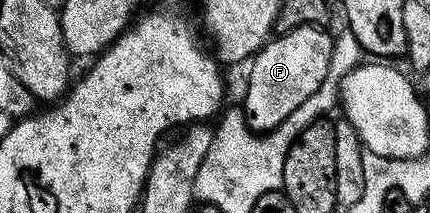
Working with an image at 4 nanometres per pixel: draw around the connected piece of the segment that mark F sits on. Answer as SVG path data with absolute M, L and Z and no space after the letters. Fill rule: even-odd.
M302 25L272 36L267 44L254 54L247 73L247 94L241 109L247 123L257 134L268 133L277 128L291 112L313 95L329 71L332 34L317 25Z

